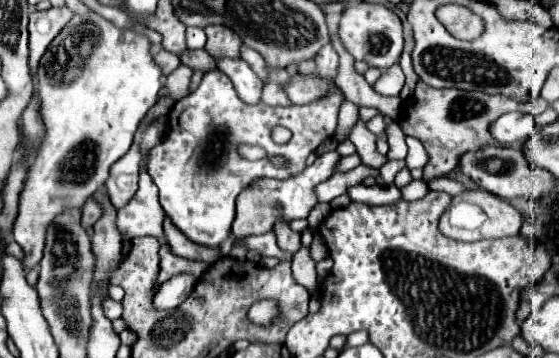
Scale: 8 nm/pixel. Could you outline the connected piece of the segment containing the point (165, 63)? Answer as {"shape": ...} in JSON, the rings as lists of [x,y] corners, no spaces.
{"shape":[[[160,50],[160,52],[154,56],[154,62],[160,66],[162,74],[170,74],[170,72],[176,70],[178,64],[180,64],[180,60],[178,60],[174,54],[166,52],[166,50]]]}

